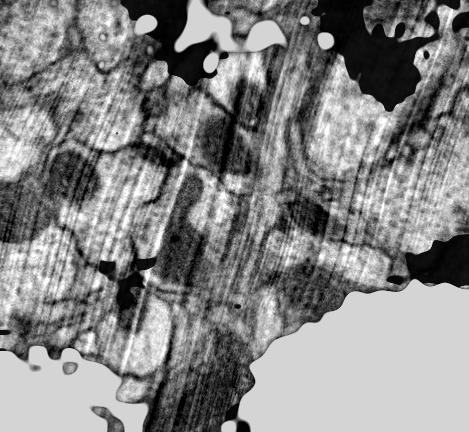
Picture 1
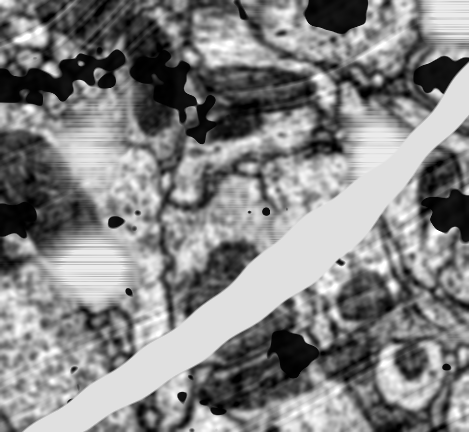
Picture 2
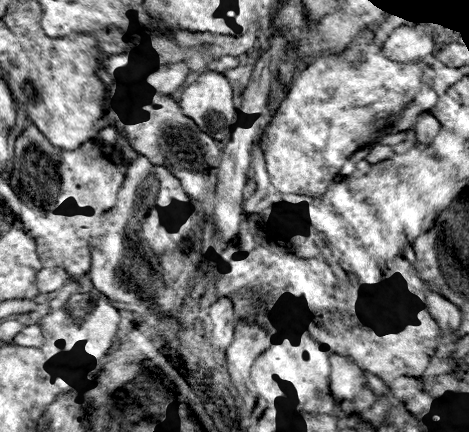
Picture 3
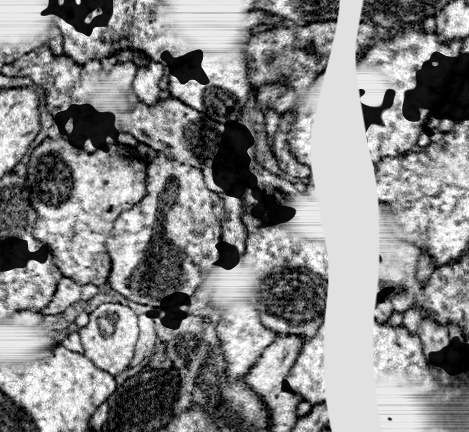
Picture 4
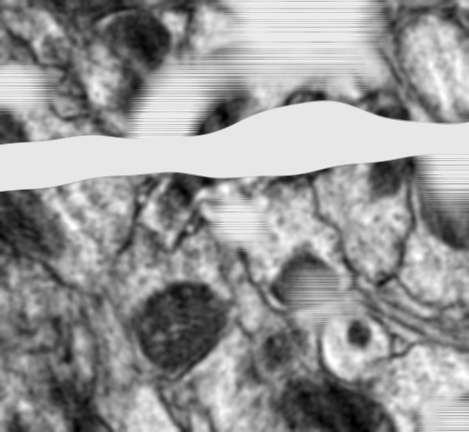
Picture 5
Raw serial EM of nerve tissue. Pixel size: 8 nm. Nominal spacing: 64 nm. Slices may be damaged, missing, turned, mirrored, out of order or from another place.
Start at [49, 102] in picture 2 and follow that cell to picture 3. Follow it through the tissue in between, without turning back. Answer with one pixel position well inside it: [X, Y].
[428, 125]

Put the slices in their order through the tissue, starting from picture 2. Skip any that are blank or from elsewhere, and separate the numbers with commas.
2, 5, 4, 1, 3

